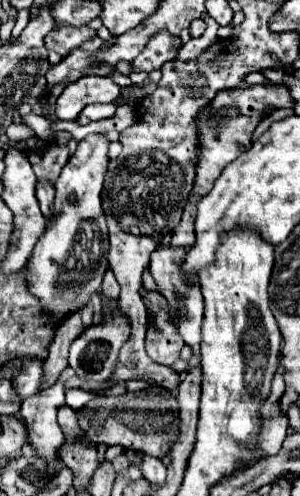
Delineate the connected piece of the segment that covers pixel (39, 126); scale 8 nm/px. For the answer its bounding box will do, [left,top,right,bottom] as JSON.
[24,113,54,141]

